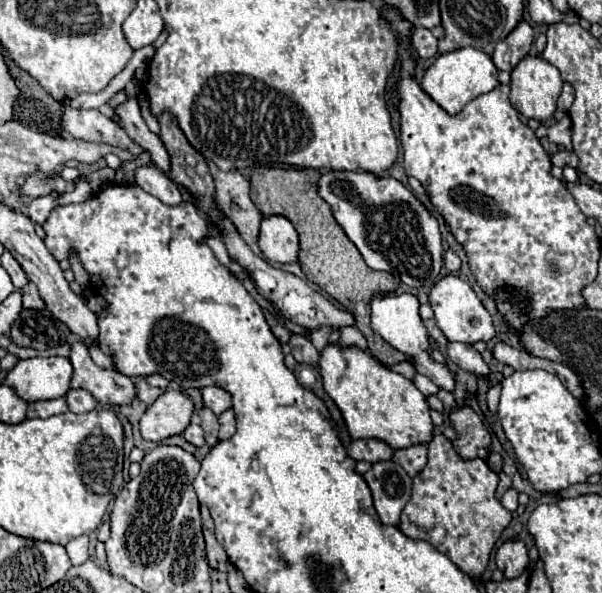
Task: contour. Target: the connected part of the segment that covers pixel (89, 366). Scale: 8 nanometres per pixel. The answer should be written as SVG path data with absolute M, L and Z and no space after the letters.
M74 341L70 345L70 363L74 367L70 383L72 389L90 391L102 405L128 405L134 399L136 387L132 379L118 371L96 367L82 341Z

